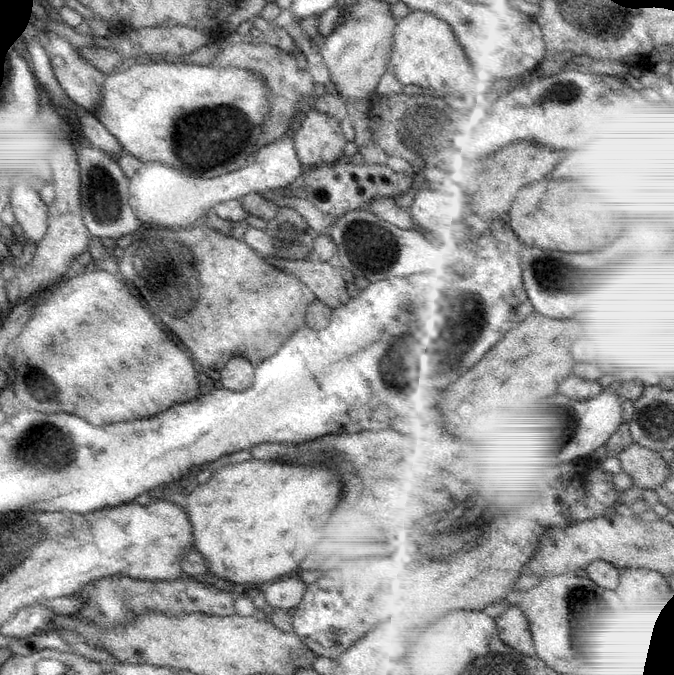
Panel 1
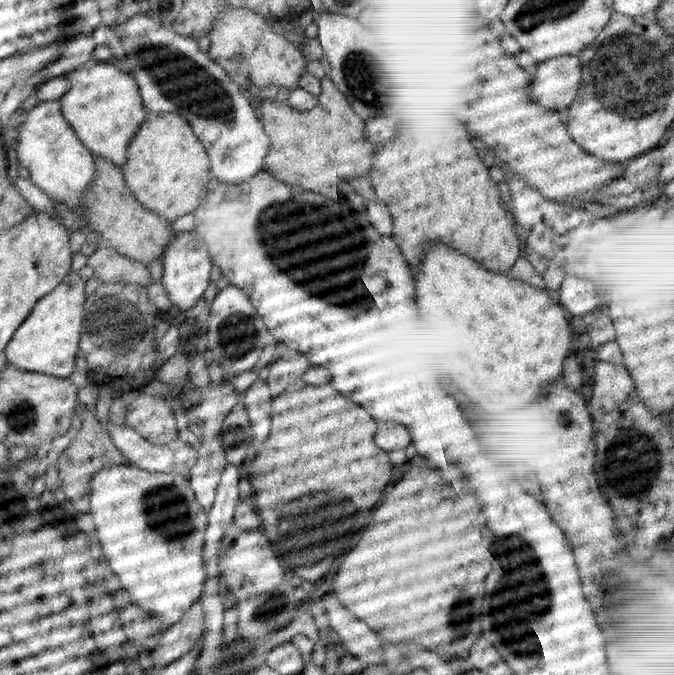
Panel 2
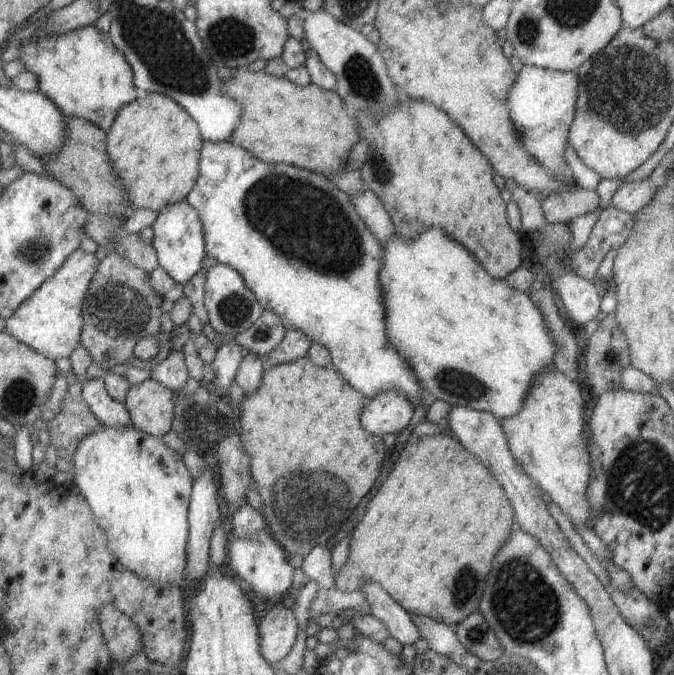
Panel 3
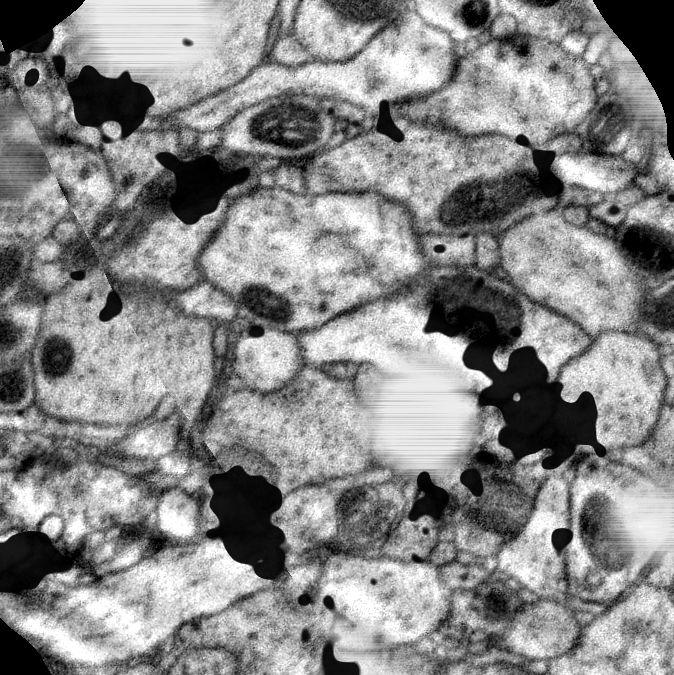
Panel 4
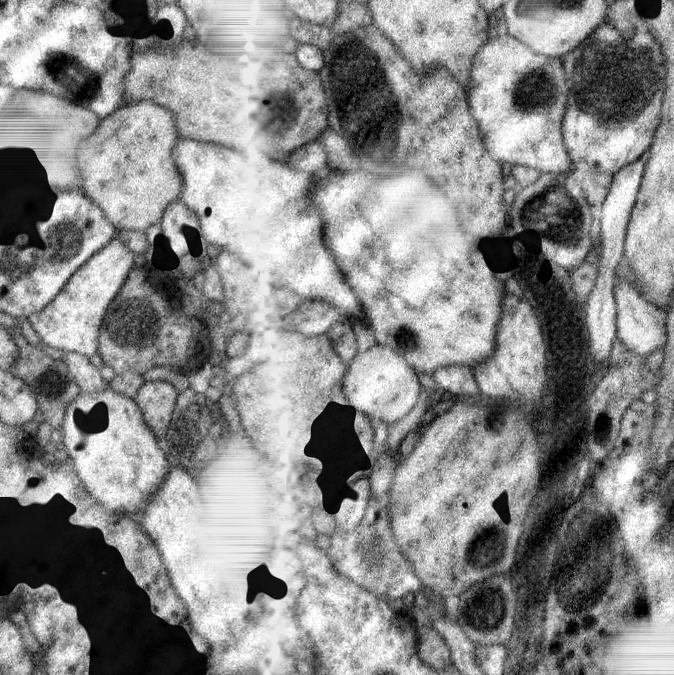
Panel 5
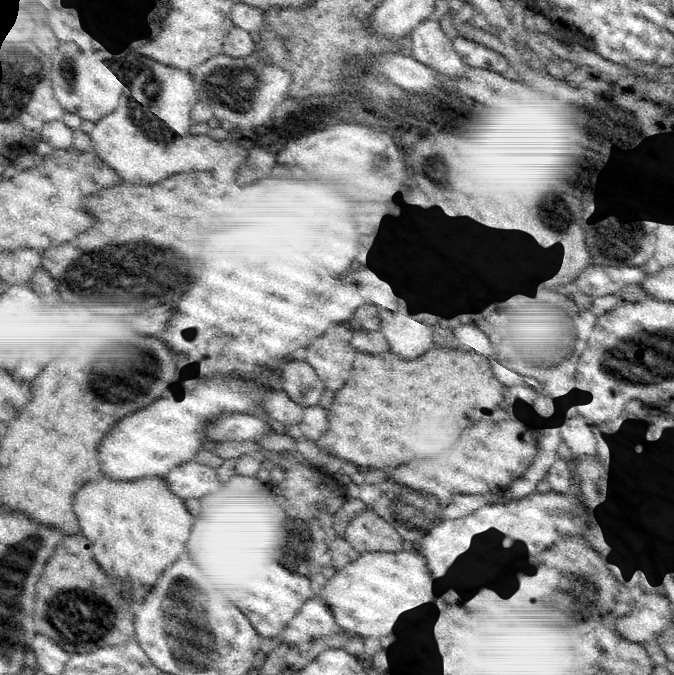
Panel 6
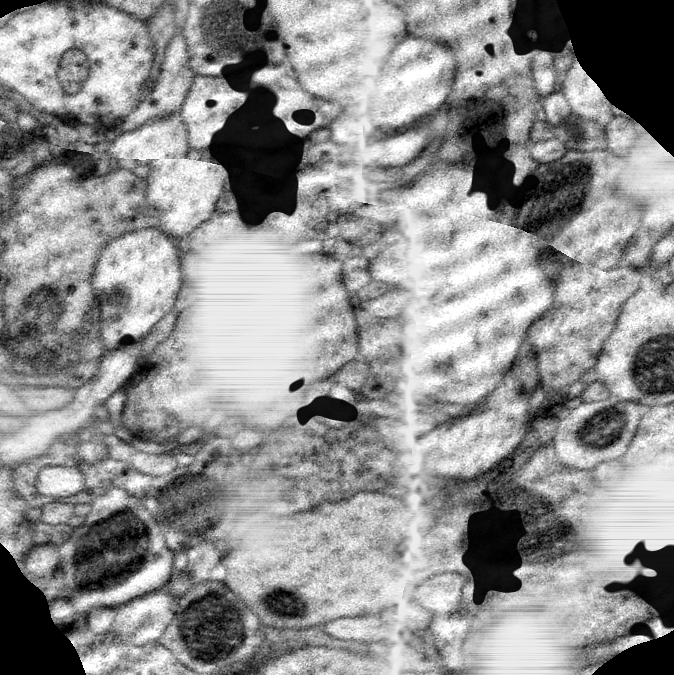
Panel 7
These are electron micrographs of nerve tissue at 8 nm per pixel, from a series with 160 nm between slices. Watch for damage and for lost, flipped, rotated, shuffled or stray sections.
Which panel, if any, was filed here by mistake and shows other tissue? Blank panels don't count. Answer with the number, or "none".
none

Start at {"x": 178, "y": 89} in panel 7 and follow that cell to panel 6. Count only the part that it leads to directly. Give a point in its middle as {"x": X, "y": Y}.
{"x": 314, "y": 621}

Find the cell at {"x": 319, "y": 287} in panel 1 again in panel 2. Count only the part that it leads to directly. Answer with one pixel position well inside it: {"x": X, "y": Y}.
{"x": 289, "y": 366}

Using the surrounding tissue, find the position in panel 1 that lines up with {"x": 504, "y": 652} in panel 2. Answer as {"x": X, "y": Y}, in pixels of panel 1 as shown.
{"x": 5, "y": 425}

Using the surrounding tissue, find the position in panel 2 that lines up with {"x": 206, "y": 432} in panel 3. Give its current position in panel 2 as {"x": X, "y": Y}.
{"x": 211, "y": 448}

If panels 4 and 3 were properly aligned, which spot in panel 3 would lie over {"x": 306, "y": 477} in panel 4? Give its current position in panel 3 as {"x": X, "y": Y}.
{"x": 266, "y": 445}

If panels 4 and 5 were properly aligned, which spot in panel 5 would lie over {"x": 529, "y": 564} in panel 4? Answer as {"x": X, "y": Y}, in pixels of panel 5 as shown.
{"x": 59, "y": 334}

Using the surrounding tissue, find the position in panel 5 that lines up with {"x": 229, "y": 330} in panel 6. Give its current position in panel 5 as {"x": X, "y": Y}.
{"x": 331, "y": 200}

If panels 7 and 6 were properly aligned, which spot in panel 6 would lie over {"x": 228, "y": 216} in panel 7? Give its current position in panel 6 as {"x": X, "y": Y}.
{"x": 350, "y": 542}

